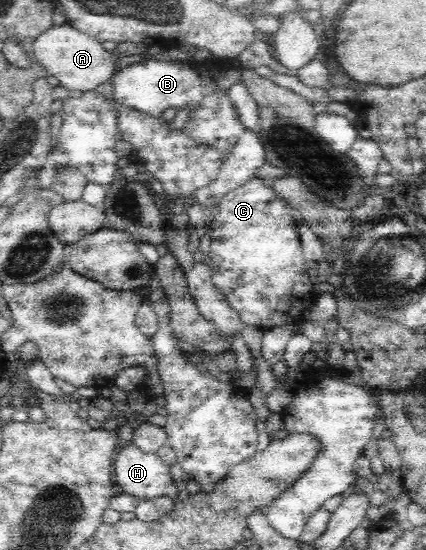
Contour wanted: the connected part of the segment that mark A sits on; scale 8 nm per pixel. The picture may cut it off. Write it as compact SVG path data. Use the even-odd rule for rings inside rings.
M57 24L51 30L44 31L34 42L33 56L49 76L58 79L59 86L83 93L96 91L98 86L110 81L122 68L121 60L112 51L109 52L98 40L69 24Z

